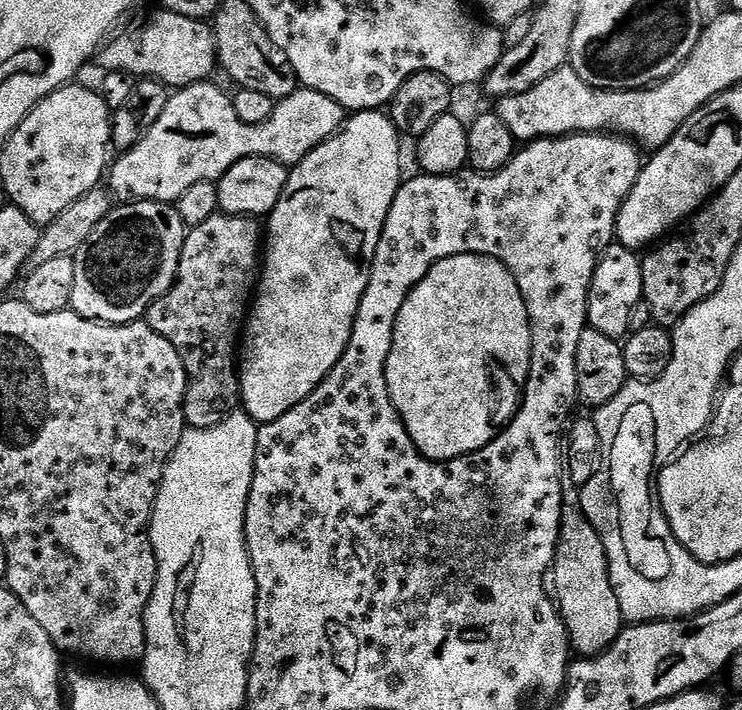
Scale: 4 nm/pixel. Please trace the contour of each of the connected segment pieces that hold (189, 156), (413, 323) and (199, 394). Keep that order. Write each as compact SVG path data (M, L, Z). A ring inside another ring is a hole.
M216 82L191 84L169 95L166 110L162 110L162 118L158 118L158 122L150 126L146 138L142 138L138 146L115 157L107 173L106 184L113 197L124 202L157 200L159 204L175 205L176 201L182 198L182 194L190 190L190 186L198 186L198 182L203 180L219 181L220 177L226 174L226 170L242 162L242 158L261 156L276 160L285 166L295 166L321 142L335 136L343 128L345 119L346 109L338 102L334 102L334 98L326 94L318 94L313 88L300 86L294 94L277 103L274 114L270 114L266 122L247 124L242 122L242 118L238 118L238 114L234 114L232 96L221 89Z
M474 254L446 258L435 264L426 274L426 278L422 278L422 282L418 282L418 286L410 290L406 302L402 302L402 310L398 310L398 318L394 322L394 342L390 346L390 358L386 358L386 386L390 390L392 405L398 410L406 426L406 434L410 434L414 446L426 459L447 462L456 460L460 456L469 456L471 452L477 452L491 445L494 429L492 429L492 380L488 377L488 367L491 366L492 360L497 360L508 371L509 378L516 383L516 386L522 386L527 382L532 361L532 319L522 298L522 290L518 290L514 274L510 274L510 270L506 270L506 266L502 266L502 262L494 258Z
M217 214L191 229L184 238L182 258L171 290L148 308L146 323L178 350L178 358L182 358L188 375L188 389L184 395L184 423L188 428L213 428L241 407L238 341L262 268L262 228L256 224L259 223L255 219L246 216Z

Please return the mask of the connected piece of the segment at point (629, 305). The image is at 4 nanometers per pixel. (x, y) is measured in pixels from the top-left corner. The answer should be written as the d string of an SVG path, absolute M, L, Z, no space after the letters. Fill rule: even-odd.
M619 242L609 244L596 264L588 291L588 327L598 330L598 334L606 334L606 338L623 341L629 335L630 313L643 298L641 257L633 249L623 248Z

